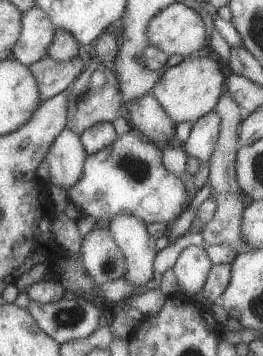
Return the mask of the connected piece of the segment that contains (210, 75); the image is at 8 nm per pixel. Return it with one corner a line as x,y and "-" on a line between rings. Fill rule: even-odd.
190,56
180,63
165,69
152,90
153,96
174,123
198,121
215,109
220,96
226,91
226,77
222,73
223,62
212,57

